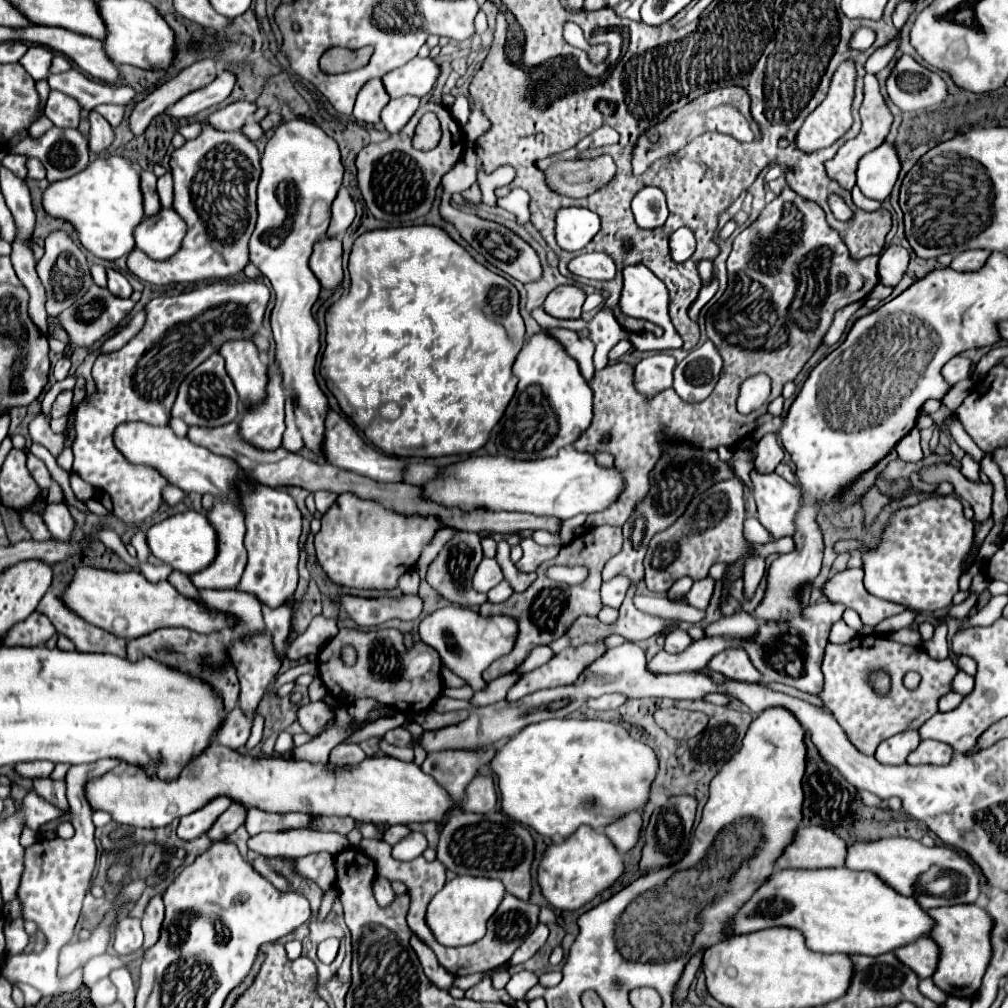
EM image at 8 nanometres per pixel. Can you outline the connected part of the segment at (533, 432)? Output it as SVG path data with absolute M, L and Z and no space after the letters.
M549 331L527 337L525 347L517 355L513 373L519 377L517 391L499 421L497 449L513 459L553 457L561 447L573 445L575 439L591 425L593 391L583 379L579 365L563 351Z

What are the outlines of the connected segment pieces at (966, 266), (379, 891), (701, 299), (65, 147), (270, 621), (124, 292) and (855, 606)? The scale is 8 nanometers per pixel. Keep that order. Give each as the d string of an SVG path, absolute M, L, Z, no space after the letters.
M963 251L951 261L951 269L955 271L977 271L987 261L989 251Z
M377 875L375 881L373 881L373 895L375 895L375 901L379 905L389 905L389 901L395 899L391 883L385 877L381 877L381 875Z
M713 279L707 287L703 287L701 291L699 291L699 295L697 295L697 299L691 303L691 307L689 307L689 317L691 319L697 319L697 315L699 315L699 311L701 311L701 307L713 297L717 293L717 279Z
M51 127L37 141L33 141L31 137L21 141L13 153L37 157L47 169L49 183L67 179L67 177L83 171L89 163L87 137L79 129Z
M283 605L277 609L263 607L263 619L267 631L271 631L273 637L273 649L279 657L279 661L285 661L285 637L289 635L291 627L291 607Z
M107 269L107 277L109 277L109 291L115 295L115 297L123 297L123 299L129 299L133 289L129 285L129 281L115 269Z
M845 569L833 575L821 587L821 593L827 595L829 601L839 601L845 607L859 613L865 625L877 625L879 621L905 611L903 605L877 599L875 595L867 593L863 587L863 569Z

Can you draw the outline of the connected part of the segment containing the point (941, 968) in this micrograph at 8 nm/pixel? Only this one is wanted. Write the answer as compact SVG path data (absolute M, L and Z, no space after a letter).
M975 903L927 909L927 915L935 921L935 929L931 929L933 933L929 939L939 945L939 965L935 969L937 973L933 975L935 985L953 997L961 995L965 999L973 999L981 987L981 979L991 959L991 917Z

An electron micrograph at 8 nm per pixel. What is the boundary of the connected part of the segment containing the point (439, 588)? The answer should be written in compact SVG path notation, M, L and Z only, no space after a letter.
M459 533L455 535L445 547L443 551L437 555L437 559L429 565L429 571L427 571L427 583L447 601L451 603L457 603L461 607L479 607L481 603L485 603L487 595L485 593L479 593L473 589L471 585L471 579L475 575L475 569L477 565L481 563L483 559L483 551L481 551L481 539L479 535L475 533Z

